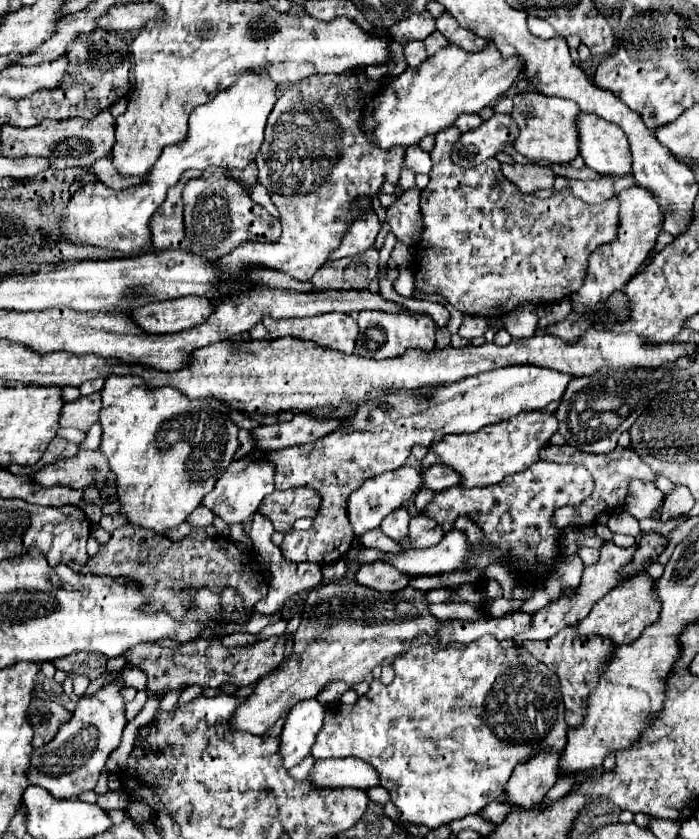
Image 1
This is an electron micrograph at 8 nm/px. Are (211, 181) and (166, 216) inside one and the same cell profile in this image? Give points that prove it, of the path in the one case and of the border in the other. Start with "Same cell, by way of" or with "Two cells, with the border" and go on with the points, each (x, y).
Two cells, with the border (191, 251), (191, 244), (189, 239), (187, 239), (185, 231), (181, 195), (184, 186), (191, 179), (201, 178), (203, 171)

